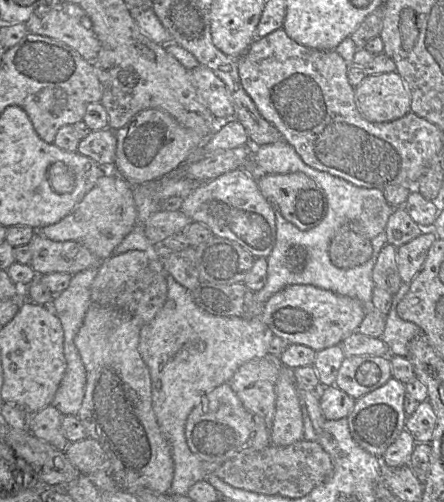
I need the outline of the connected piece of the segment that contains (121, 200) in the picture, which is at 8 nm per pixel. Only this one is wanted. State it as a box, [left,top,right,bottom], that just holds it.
[36,167,137,260]

